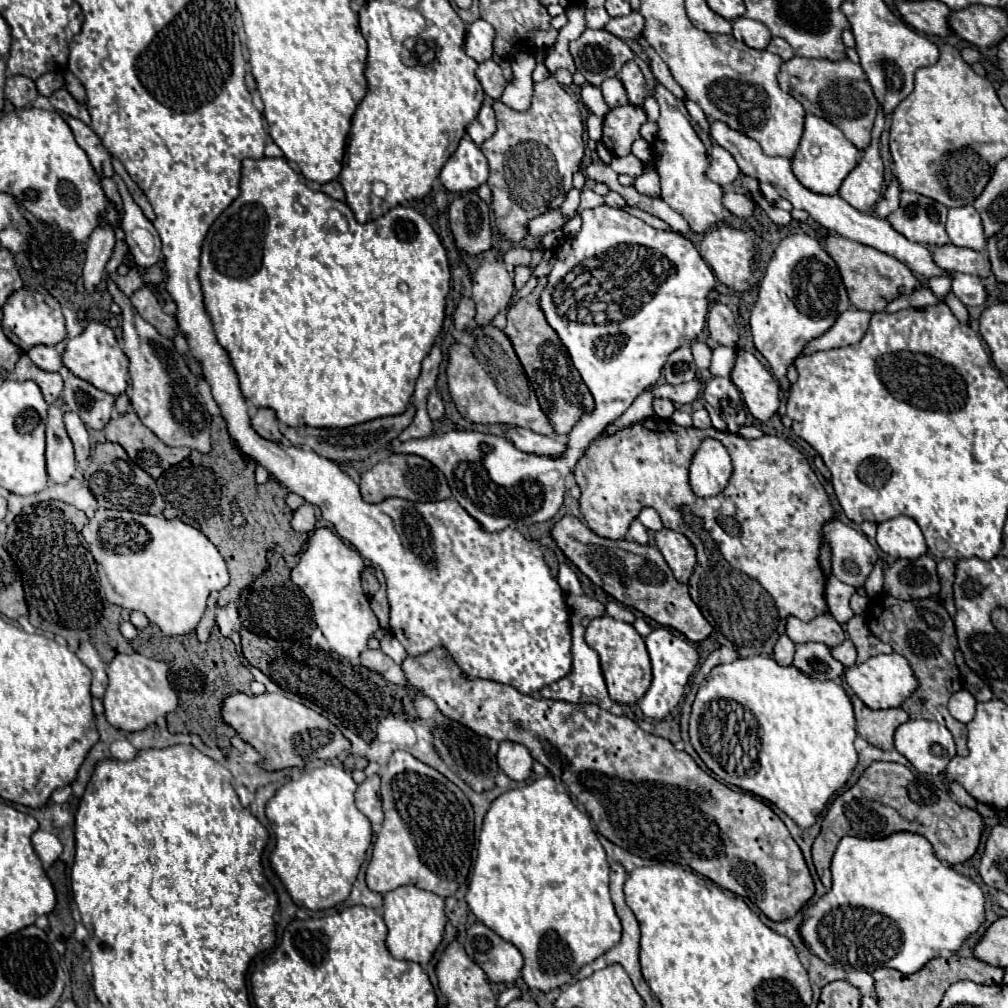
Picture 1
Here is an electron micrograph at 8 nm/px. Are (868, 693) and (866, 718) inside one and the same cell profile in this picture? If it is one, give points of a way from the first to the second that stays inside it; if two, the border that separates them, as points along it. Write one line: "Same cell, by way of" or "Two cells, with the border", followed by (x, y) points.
Two cells, with the border (847, 689), (853, 690), (867, 707), (875, 711), (901, 706)

